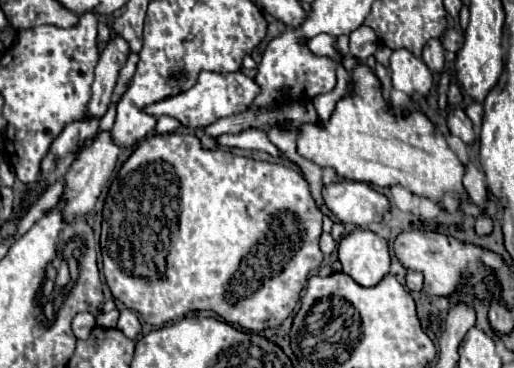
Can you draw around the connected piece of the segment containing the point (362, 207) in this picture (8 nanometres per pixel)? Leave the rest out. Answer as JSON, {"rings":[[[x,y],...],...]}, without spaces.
{"rings":[[[337,181],[325,185],[323,201],[341,223],[357,227],[383,221],[383,215],[391,209],[391,203],[383,193],[359,181]]]}

